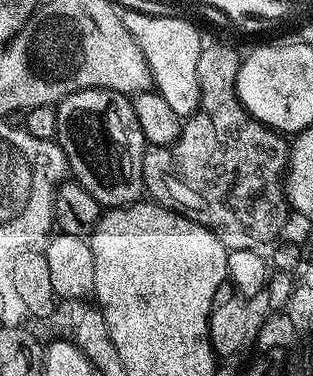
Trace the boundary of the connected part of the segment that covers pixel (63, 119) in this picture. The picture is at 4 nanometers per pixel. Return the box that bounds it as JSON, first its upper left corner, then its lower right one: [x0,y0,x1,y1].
[54,90,146,208]

